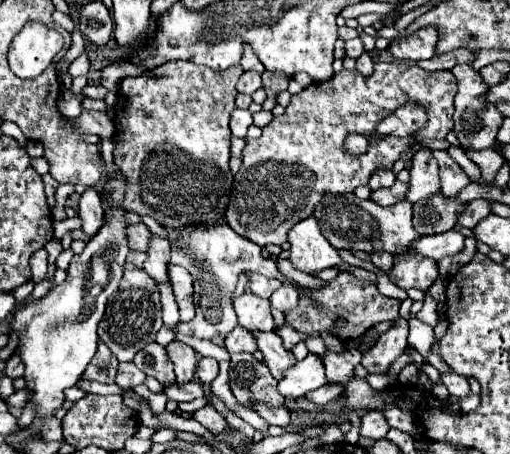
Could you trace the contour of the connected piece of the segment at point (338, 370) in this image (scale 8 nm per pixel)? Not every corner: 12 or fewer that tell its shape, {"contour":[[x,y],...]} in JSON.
{"contour":[[356,347],[322,357],[328,381],[346,383],[362,353]]}

